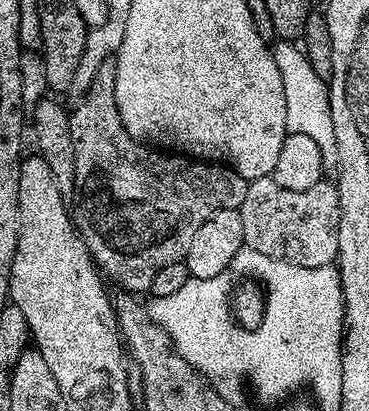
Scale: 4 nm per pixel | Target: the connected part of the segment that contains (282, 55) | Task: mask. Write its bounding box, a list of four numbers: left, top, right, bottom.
[272,40,336,158]

